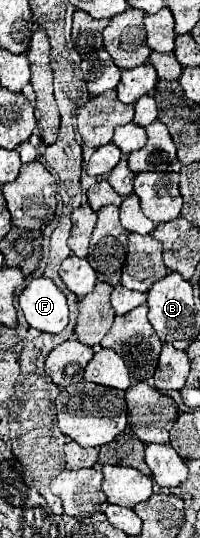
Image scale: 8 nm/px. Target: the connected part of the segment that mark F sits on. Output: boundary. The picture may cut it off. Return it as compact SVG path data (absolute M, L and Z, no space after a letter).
M46 276L32 278L20 294L20 310L32 328L60 334L68 324L64 292Z

